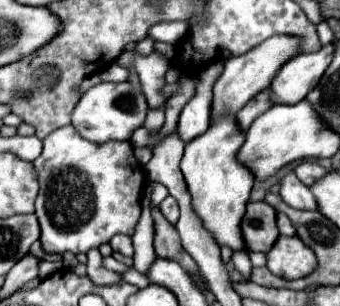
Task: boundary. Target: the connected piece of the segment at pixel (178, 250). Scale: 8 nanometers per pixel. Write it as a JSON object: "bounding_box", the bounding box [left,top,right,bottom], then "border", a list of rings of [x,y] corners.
{"bounding_box":[150,205,198,275],"border":[[[150,205],[150,211],[152,211],[152,219],[154,219],[154,251],[156,251],[156,255],[176,259],[190,275],[198,273],[198,269],[194,265],[194,259],[184,251],[184,247],[180,243],[180,235],[176,231],[176,227],[170,225],[162,217],[158,207]]]}

